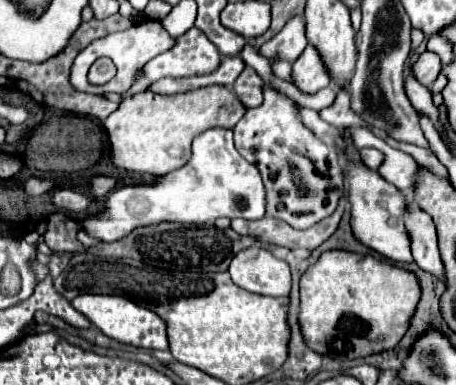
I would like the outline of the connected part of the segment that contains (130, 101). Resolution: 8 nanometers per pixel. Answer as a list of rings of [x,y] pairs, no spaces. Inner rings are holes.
[[[206,86],[174,96],[154,94],[150,90],[124,98],[102,126],[110,140],[110,160],[114,166],[132,172],[164,176],[182,168],[190,160],[192,140],[210,128],[234,128],[246,108],[228,86]]]

